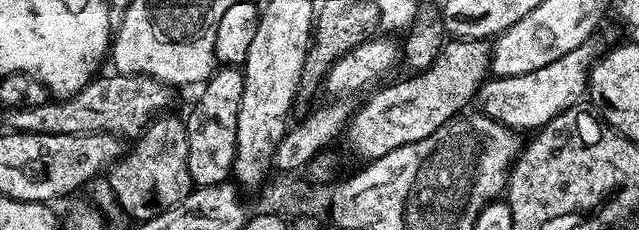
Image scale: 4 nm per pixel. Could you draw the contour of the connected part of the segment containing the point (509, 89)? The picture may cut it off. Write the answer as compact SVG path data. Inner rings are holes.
M594 41L573 48L573 52L565 52L561 60L553 60L553 64L545 64L545 68L537 68L537 72L525 72L525 76L512 78L488 77L479 87L477 110L495 122L510 126L516 132L523 130L538 131L540 126L549 124L561 112L578 107L588 93L587 80L591 76L591 68L600 57L601 50L595 47Z

